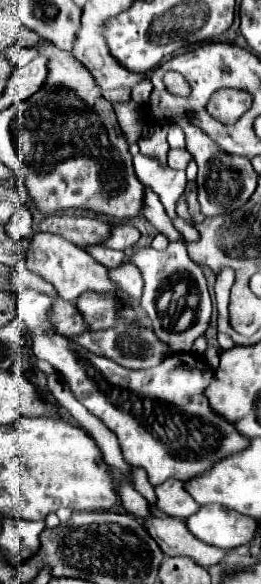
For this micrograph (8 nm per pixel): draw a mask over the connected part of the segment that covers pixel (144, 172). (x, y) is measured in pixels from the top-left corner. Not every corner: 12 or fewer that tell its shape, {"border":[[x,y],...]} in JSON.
{"border":[[143,154],[133,158],[139,182],[156,192],[166,214],[177,216],[185,170],[171,170]]}

